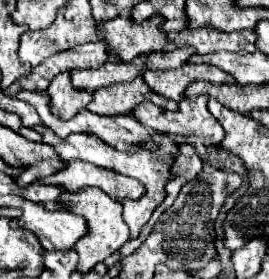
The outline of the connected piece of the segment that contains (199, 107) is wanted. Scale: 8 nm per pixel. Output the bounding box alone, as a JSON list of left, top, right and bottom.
[133,96,223,144]

